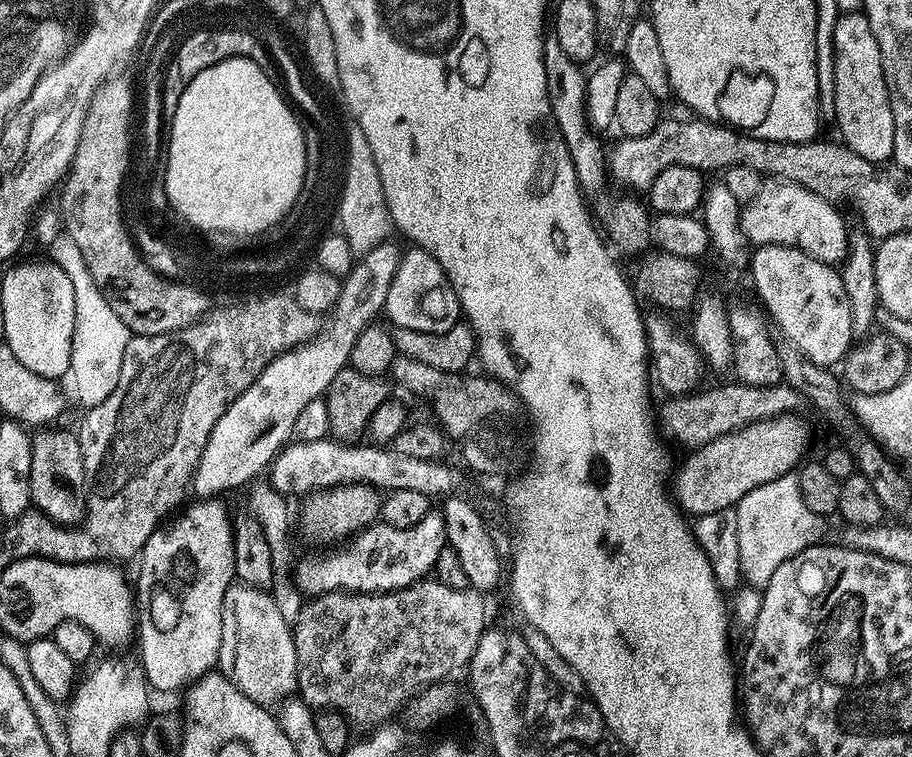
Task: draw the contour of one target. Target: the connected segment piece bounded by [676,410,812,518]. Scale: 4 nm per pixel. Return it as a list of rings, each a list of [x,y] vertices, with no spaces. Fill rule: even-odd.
[[[784,410],[779,414],[765,415],[741,424],[732,432],[703,444],[701,448],[689,451],[681,472],[679,469],[676,476],[676,483],[680,486],[678,498],[681,507],[687,513],[693,512],[693,517],[699,518],[713,510],[736,506],[755,487],[799,469],[805,459],[803,456],[808,452],[812,428],[794,413],[792,410]]]

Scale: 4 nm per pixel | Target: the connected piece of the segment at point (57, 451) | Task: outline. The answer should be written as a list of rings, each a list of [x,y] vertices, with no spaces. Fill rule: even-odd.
[[[45,427],[31,437],[32,453],[30,454],[30,490],[32,491],[32,504],[45,512],[51,520],[61,526],[76,526],[84,518],[84,500],[82,493],[86,488],[86,477],[82,470],[82,450],[80,438],[75,431],[67,432],[64,428]]]

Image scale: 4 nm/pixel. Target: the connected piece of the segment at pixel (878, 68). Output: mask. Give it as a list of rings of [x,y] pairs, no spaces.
[[[863,11],[846,12],[837,18],[837,24],[833,28],[833,62],[834,62],[834,90],[833,90],[833,106],[831,111],[836,114],[836,128],[840,131],[839,139],[850,150],[854,150],[854,154],[858,154],[862,158],[866,158],[872,164],[882,164],[892,160],[892,151],[894,150],[894,114],[892,113],[892,97],[888,95],[888,83],[884,77],[884,59],[878,50],[878,38],[874,38],[874,30],[870,30],[870,22]]]

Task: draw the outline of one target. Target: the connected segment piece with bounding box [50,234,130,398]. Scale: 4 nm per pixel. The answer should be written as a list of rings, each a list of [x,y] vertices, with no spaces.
[[[59,234],[52,240],[50,259],[53,264],[66,270],[74,286],[74,338],[70,358],[70,376],[76,379],[76,388],[84,396],[103,398],[118,384],[118,374],[122,370],[122,354],[126,354],[129,338],[126,322],[118,316],[103,288],[100,288],[86,264],[82,250],[78,250],[67,234]]]

